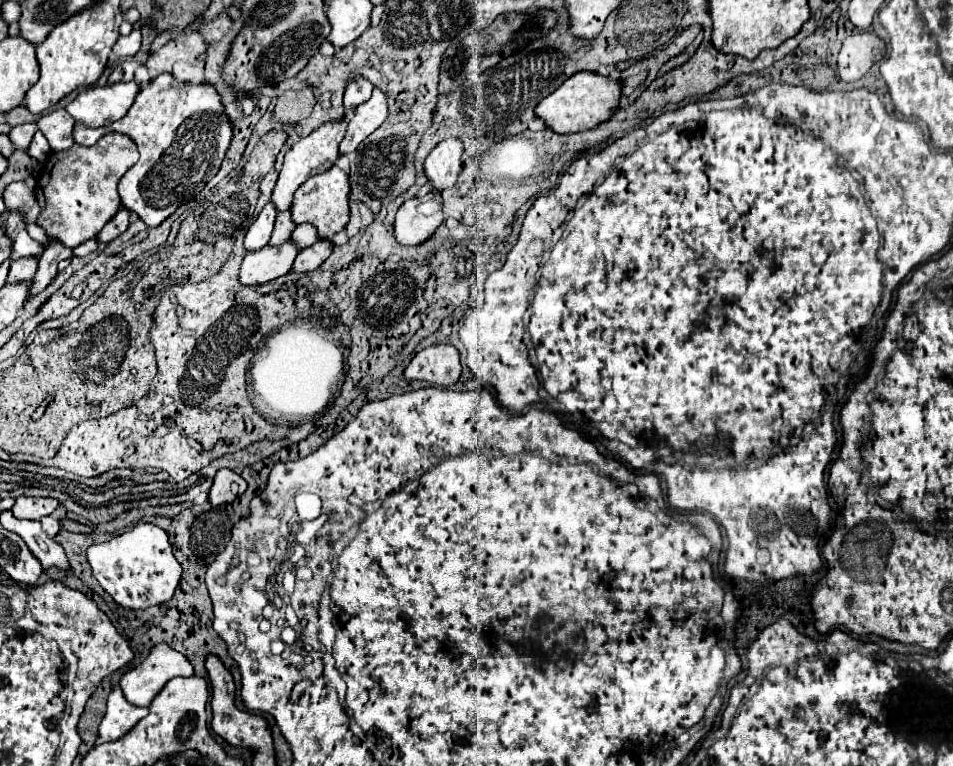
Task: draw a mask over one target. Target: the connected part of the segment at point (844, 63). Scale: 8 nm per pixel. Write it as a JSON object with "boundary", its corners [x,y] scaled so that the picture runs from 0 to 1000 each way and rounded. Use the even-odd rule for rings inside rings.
{"boundary":[[[906,42],[891,47],[880,68],[882,104],[887,107],[901,104],[918,81],[927,78],[927,73],[929,73],[929,55],[920,44]]]}

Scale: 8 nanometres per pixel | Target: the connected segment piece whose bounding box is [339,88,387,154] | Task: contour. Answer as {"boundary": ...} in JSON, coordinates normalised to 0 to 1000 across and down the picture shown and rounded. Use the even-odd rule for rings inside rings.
{"boundary":[[[393,115],[389,131],[373,141],[373,149],[362,170],[362,180],[356,188],[356,201],[370,198],[391,170],[396,170],[402,162],[404,154],[406,154],[406,123]]]}

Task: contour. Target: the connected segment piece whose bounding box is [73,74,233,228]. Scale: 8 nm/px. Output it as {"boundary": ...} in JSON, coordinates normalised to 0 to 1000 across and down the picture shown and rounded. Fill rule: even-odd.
{"boundary":[[[169,97],[148,115],[127,157],[106,167],[91,167],[81,159],[77,180],[85,191],[98,191],[112,172],[133,175],[146,193],[148,206],[127,232],[125,256],[129,272],[142,277],[158,298],[213,248],[217,235],[228,227],[244,180],[244,167],[234,149],[228,117],[215,110],[196,112],[179,97]]]}

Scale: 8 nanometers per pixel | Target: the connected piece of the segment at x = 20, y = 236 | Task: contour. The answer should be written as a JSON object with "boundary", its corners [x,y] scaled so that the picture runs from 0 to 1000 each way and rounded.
{"boundary":[[[20,300],[20,303],[16,305],[14,329],[16,329],[18,337],[28,337],[28,334],[41,337],[41,334],[45,332],[45,324],[43,324],[41,316],[37,316],[37,313],[28,305],[28,300]]]}

